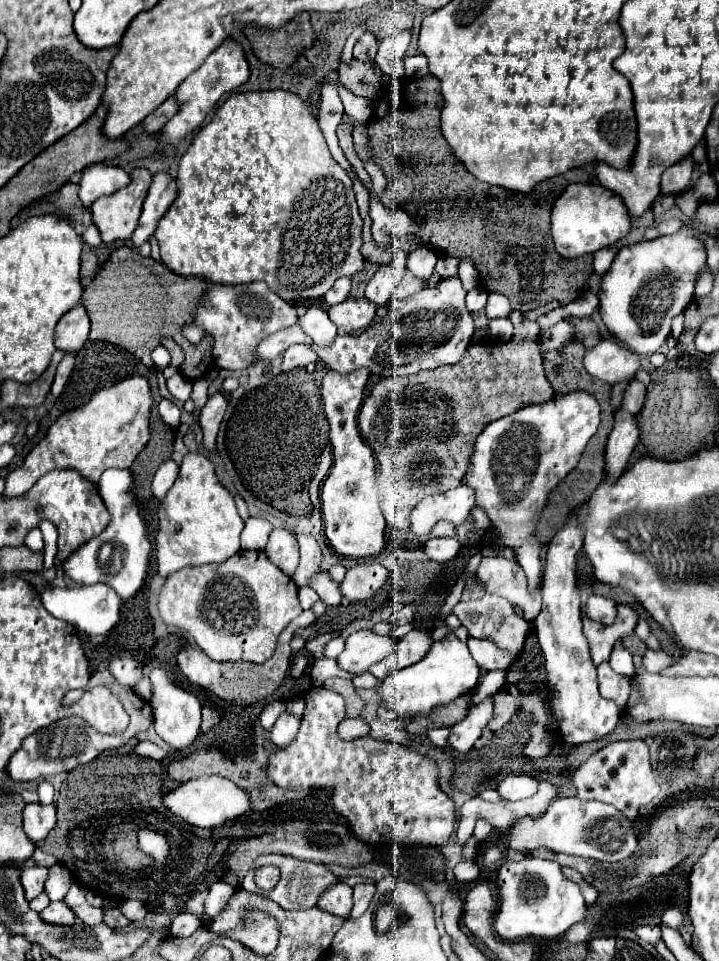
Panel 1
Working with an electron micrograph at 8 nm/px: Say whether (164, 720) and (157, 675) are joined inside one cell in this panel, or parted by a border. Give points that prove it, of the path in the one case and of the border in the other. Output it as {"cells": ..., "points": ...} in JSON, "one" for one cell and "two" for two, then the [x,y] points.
{"cells":"one","points":[[165,699]]}

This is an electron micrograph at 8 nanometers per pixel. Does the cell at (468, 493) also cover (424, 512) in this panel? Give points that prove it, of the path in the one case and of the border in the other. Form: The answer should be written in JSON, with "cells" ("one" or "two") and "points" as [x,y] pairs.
{"cells":"one","points":[[446,504]]}

